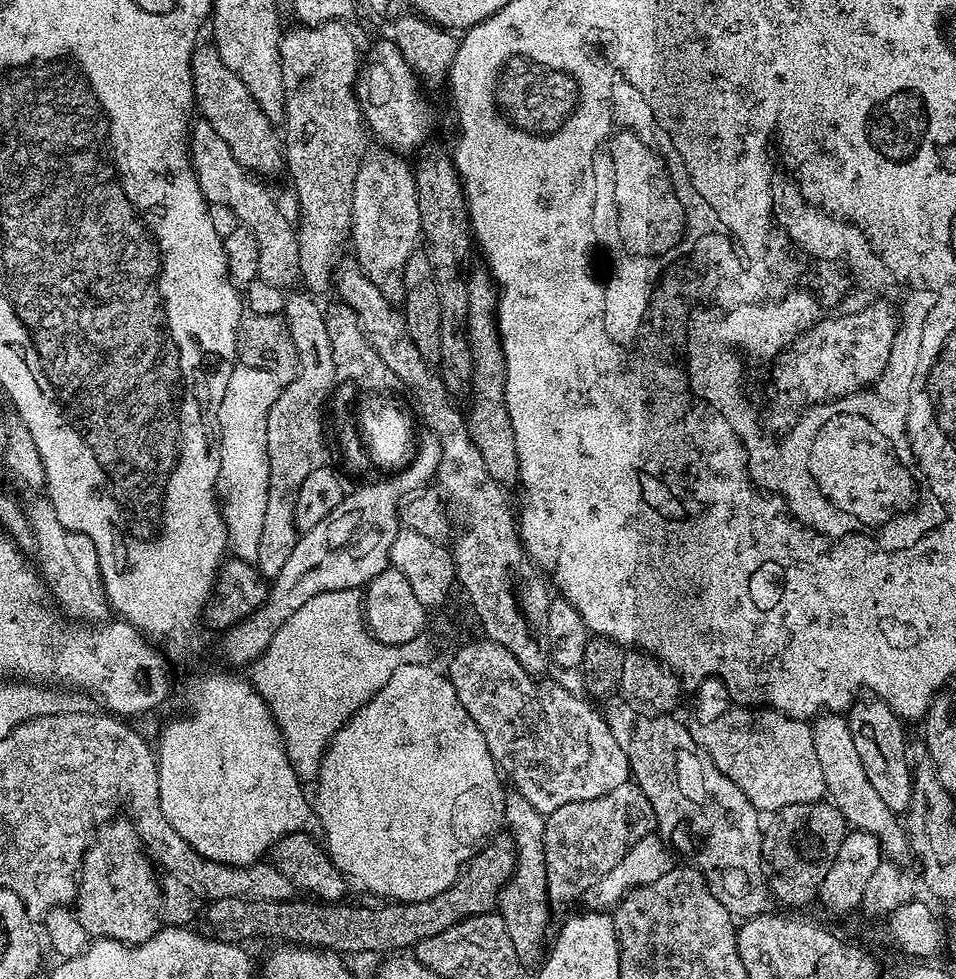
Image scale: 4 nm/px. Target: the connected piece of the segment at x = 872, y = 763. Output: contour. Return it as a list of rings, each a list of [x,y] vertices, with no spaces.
[[[868,694],[857,699],[848,709],[846,719],[850,734],[854,734],[854,746],[858,749],[862,767],[866,769],[866,778],[870,778],[870,786],[874,786],[874,791],[882,797],[886,806],[890,806],[892,812],[907,813],[912,797],[912,774],[908,763],[910,740],[904,737],[905,725],[900,717],[890,710],[885,700]]]

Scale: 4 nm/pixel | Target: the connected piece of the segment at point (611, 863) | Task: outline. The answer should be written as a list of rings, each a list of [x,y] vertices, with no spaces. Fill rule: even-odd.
[[[634,782],[589,801],[570,802],[548,814],[544,822],[544,861],[549,901],[556,906],[579,901],[598,878],[610,874],[627,851],[656,827],[654,810]]]

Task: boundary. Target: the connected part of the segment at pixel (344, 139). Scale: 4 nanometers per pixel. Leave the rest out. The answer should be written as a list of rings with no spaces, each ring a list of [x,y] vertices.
[[[323,20],[321,24],[295,26],[296,28],[290,29],[289,32],[287,29],[280,37],[280,61],[282,62],[282,82],[284,83],[282,147],[284,150],[286,172],[287,175],[292,175],[292,184],[296,187],[296,200],[300,203],[300,224],[298,220],[298,235],[300,237],[300,249],[298,250],[298,258],[300,259],[300,280],[302,281],[303,287],[312,294],[324,292],[327,288],[331,289],[333,287],[336,266],[342,259],[342,253],[340,253],[340,251],[346,248],[350,240],[354,178],[356,177],[357,169],[360,168],[362,153],[365,151],[364,136],[366,137],[366,125],[364,123],[364,113],[360,110],[360,101],[356,99],[356,82],[358,73],[362,68],[362,60],[360,64],[359,58],[356,57],[356,40],[352,37],[352,32],[347,28],[348,26],[347,23],[339,20]]]

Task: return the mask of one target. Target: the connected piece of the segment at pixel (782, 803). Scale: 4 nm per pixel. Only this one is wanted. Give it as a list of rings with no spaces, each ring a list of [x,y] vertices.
[[[732,706],[717,721],[710,722],[709,725],[697,723],[691,731],[701,749],[706,753],[711,767],[726,778],[730,778],[730,782],[734,782],[734,786],[738,786],[738,790],[742,790],[749,802],[762,814],[775,814],[779,808],[825,799],[826,793],[824,790],[824,779],[822,778],[822,765],[818,762],[818,753],[814,750],[814,734],[812,733],[812,726],[809,721],[795,720],[793,716],[787,716],[785,712],[779,712],[778,709],[767,706]]]

